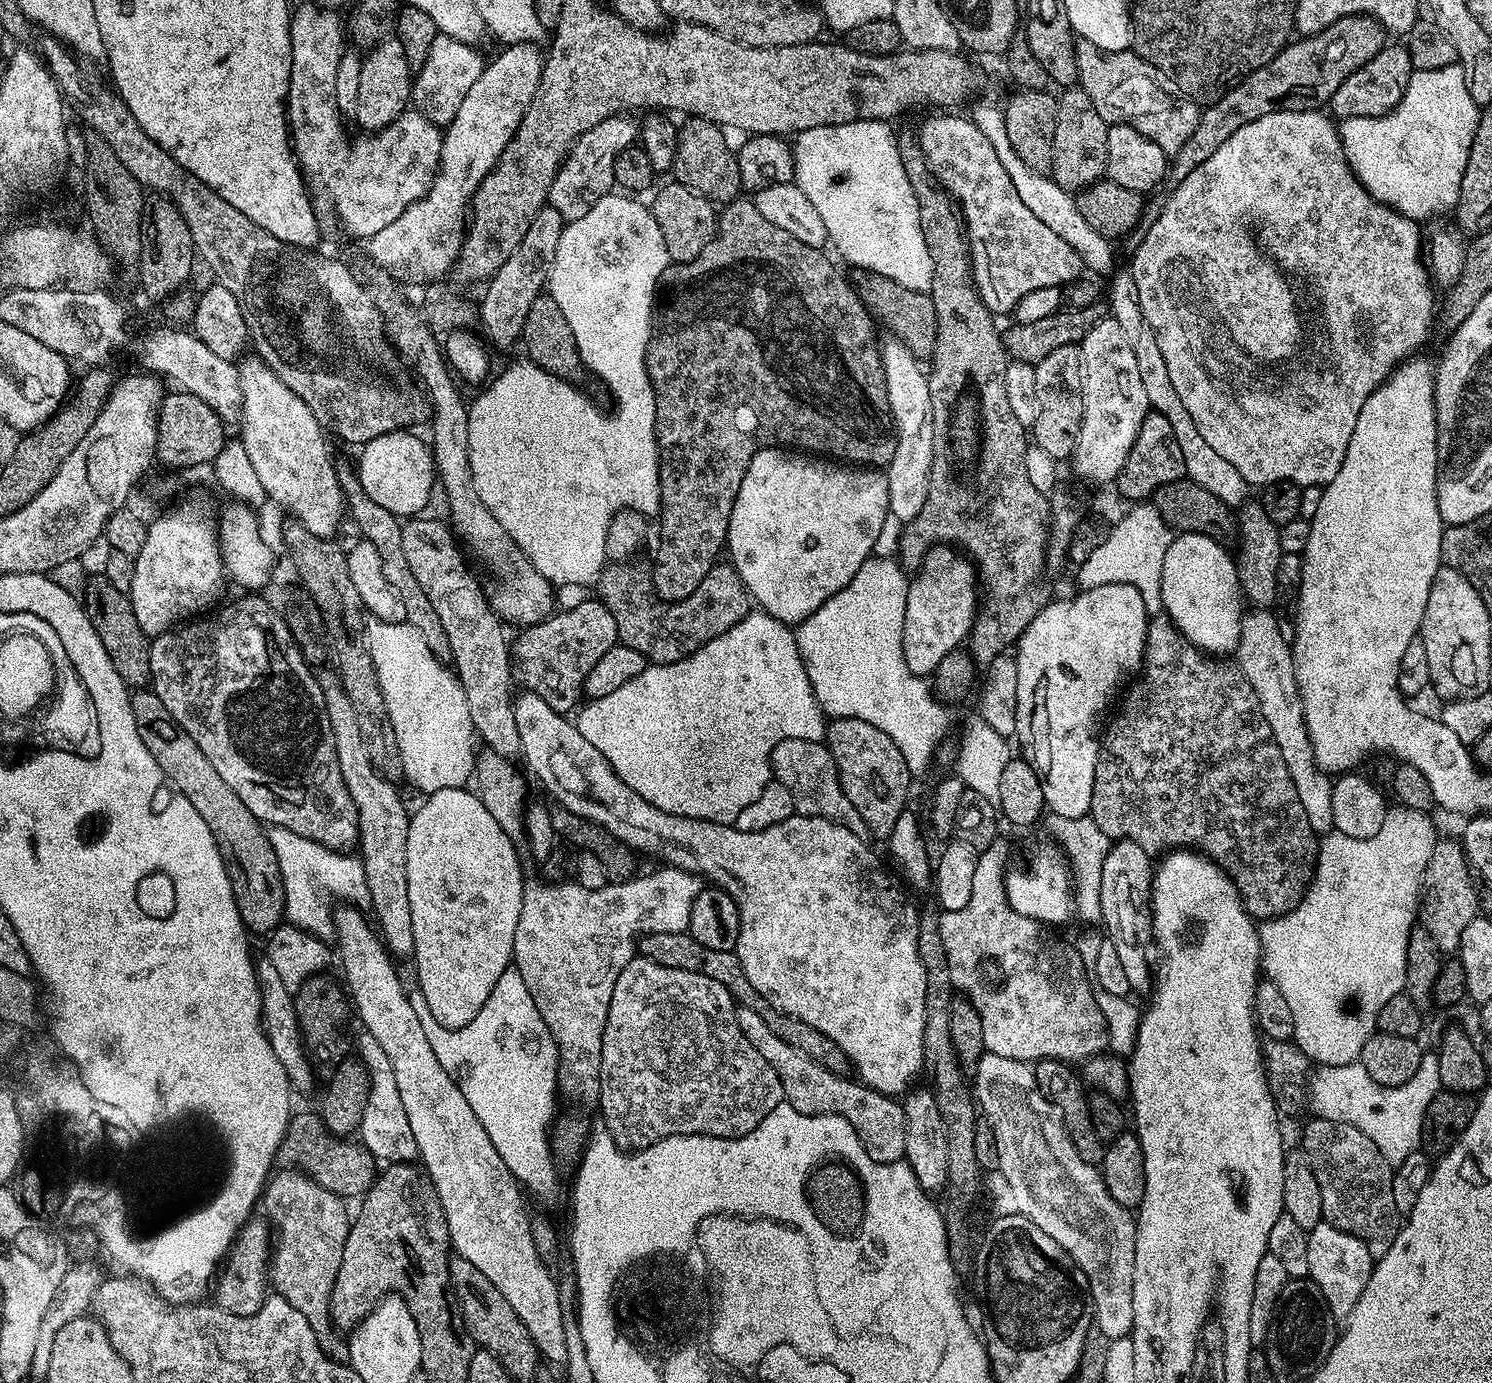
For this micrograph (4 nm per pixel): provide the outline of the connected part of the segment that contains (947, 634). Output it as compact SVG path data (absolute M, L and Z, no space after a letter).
M937 544L924 556L924 562L908 581L906 594L906 618L902 626L902 650L906 666L915 676L927 677L935 673L938 662L946 654L957 651L969 637L972 622L978 611L978 569L967 555L956 556L957 549L947 544Z

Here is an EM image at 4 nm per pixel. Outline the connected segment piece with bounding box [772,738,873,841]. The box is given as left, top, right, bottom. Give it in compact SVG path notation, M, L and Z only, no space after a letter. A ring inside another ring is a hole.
M786 738L778 742L772 751L772 774L775 783L792 791L799 815L826 818L835 824L846 826L846 830L858 838L866 841L873 839L866 822L862 822L862 814L854 810L854 802L850 802L850 798L846 798L846 790L842 790L842 782L838 778L838 770L827 743L802 738Z

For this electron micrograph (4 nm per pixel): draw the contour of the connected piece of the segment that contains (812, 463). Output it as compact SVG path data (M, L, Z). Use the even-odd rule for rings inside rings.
M783 447L764 448L752 455L750 466L740 483L740 489L736 495L736 501L730 514L728 523L728 539L726 541L726 552L729 552L730 563L740 575L740 581L747 588L749 597L756 600L761 609L769 612L774 618L789 626L795 626L801 620L805 620L811 612L816 610L822 602L829 600L838 590L845 588L858 574L858 566L866 562L869 556L877 551L876 543L884 532L884 523L889 523L890 513L888 511L888 477L883 471L872 466L849 466L844 462L833 462L828 458L817 458L812 454L801 454L796 450L785 450Z

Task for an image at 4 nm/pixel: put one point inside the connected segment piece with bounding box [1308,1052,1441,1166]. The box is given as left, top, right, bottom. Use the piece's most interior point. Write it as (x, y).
(1392, 1117)

